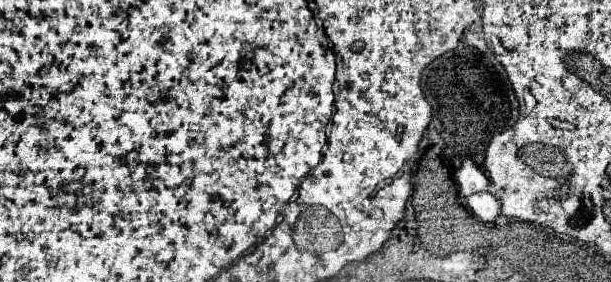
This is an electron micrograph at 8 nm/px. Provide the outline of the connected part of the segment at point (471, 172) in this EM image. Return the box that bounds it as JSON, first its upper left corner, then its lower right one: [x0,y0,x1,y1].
[454,159,490,197]

